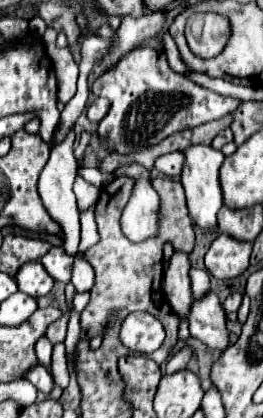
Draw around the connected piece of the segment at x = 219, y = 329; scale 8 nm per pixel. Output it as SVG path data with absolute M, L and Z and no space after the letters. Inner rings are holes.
M209 290L201 302L193 298L193 306L189 308L189 332L191 336L205 342L209 348L225 350L229 346L229 332L225 328L225 312L221 308L219 298Z

